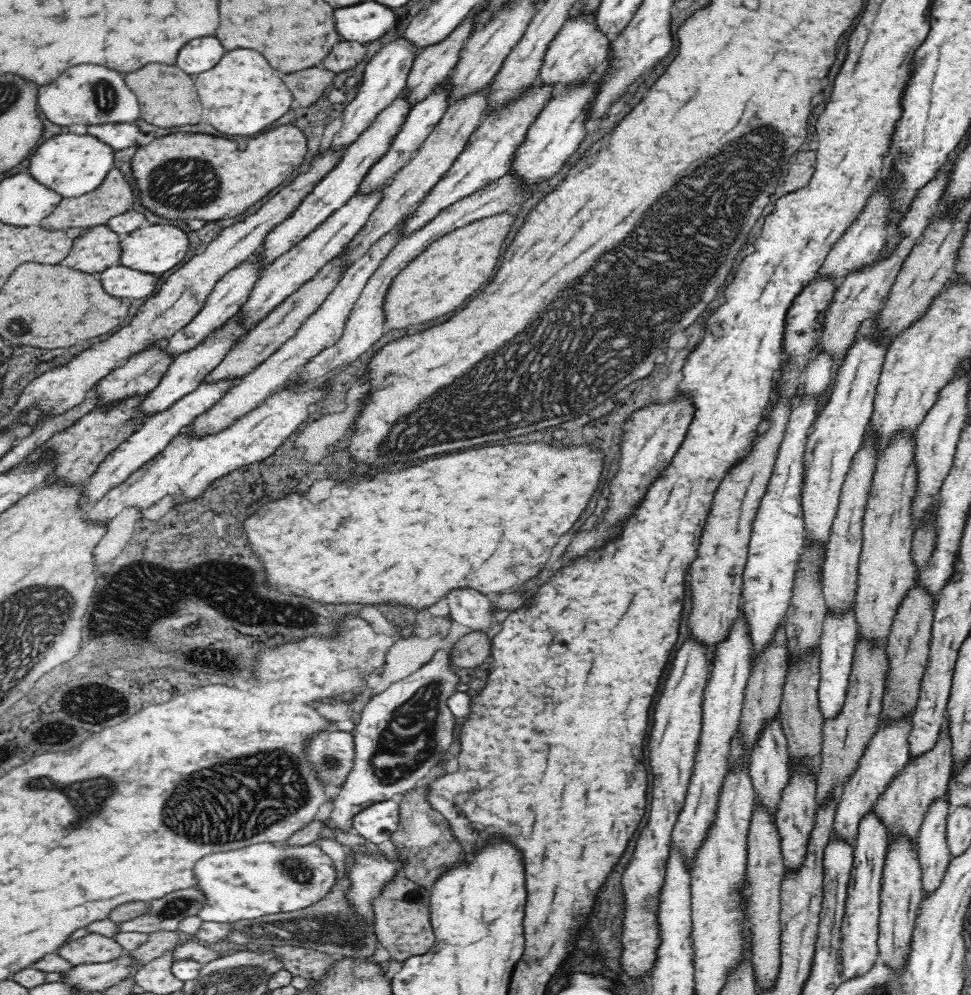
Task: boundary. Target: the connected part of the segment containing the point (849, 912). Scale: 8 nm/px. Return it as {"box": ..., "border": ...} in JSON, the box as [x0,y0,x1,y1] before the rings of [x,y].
{"box":[842,809,889,977],"border":[[[874,809],[867,810],[859,820],[853,852],[853,868],[851,880],[847,888],[845,915],[843,918],[844,933],[842,960],[844,974],[853,977],[865,973],[879,956],[877,947],[880,889],[882,870],[884,868],[884,853],[889,843],[888,825],[876,815]]]}

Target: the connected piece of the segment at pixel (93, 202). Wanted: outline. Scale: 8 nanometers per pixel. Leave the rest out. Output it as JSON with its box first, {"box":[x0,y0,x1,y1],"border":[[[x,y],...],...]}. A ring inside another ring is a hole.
{"box":[39,168,134,232],"border":[[[114,168],[108,172],[104,183],[100,185],[94,192],[88,192],[84,196],[78,198],[64,198],[60,204],[54,209],[54,212],[43,218],[39,222],[39,226],[44,230],[54,232],[54,230],[68,230],[69,228],[94,228],[100,225],[106,225],[114,216],[120,216],[124,212],[132,210],[134,202],[134,194],[130,189],[130,185],[124,179],[124,176]]]}

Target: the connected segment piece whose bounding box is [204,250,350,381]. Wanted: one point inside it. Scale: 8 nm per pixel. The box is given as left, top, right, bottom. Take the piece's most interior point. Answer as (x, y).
(270, 333)

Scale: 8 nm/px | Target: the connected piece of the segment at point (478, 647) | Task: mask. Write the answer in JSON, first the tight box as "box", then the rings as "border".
{"box":[449,632,491,671],"border":[[[483,632],[459,636],[449,651],[449,664],[456,671],[474,671],[482,662],[490,659],[491,640]]]}

